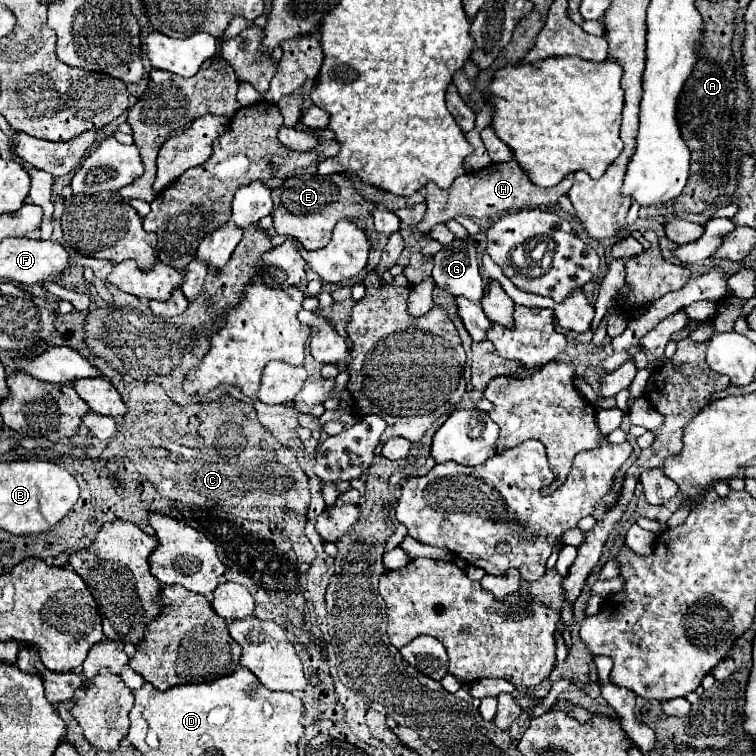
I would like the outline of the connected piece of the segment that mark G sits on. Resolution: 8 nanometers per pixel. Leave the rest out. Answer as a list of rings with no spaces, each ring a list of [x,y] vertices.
[[[455,238],[435,254],[433,282],[453,296],[465,296],[473,302],[481,300],[485,286],[479,274],[477,244],[473,238]]]

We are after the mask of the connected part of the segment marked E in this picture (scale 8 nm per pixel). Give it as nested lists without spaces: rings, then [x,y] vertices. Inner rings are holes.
[[[341,174],[331,176],[295,176],[283,182],[279,188],[271,190],[273,196],[273,228],[277,234],[297,238],[305,250],[319,250],[327,246],[331,232],[339,218],[351,218],[361,228],[365,226],[365,218],[377,208],[375,204],[363,200],[359,192],[353,188],[351,180]]]

